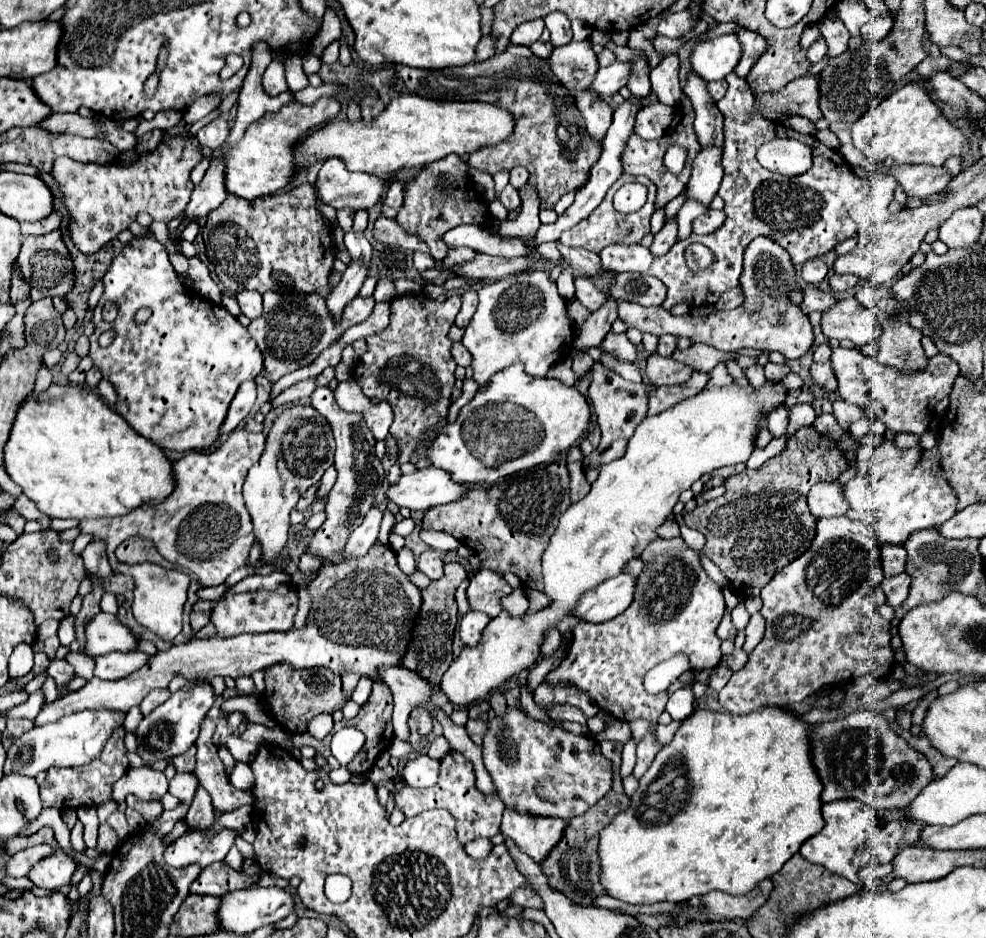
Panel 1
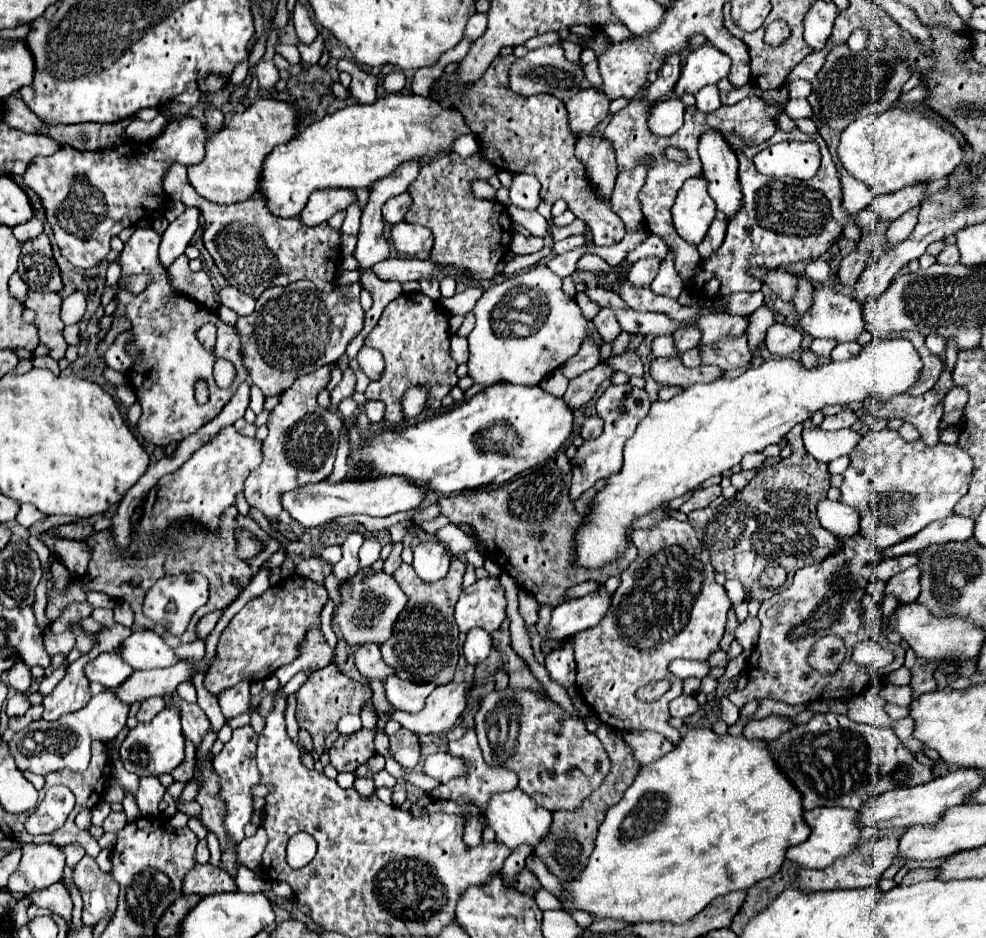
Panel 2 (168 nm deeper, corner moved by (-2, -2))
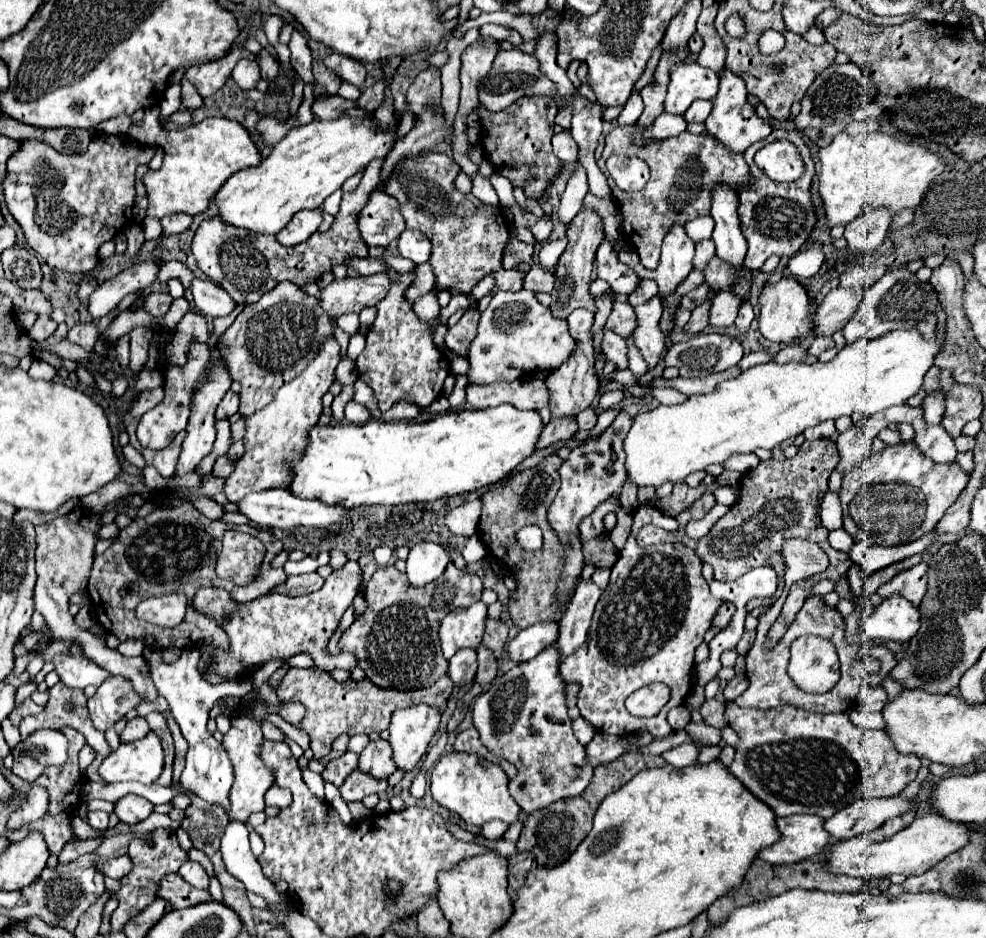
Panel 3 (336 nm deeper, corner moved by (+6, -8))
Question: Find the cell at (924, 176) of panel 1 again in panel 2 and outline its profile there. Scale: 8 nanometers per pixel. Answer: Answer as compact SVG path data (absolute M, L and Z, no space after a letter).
M926 186L924 188L904 188L900 192L890 192L888 196L876 196L874 198L876 218L884 222L894 222L898 216L908 212L910 208L920 206L924 192L926 192Z

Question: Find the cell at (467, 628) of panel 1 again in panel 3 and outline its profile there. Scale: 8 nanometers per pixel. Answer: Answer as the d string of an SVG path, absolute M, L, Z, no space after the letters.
M458 650L450 660L448 674L454 684L464 686L466 682L472 682L476 676L476 650Z

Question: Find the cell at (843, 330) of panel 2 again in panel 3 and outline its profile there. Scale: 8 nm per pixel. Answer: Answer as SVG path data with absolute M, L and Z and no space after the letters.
M782 278L778 284L764 284L762 294L760 294L760 332L772 340L772 342L794 342L800 338L816 336L814 334L814 318L812 318L812 308L810 308L810 296L808 290L794 278Z

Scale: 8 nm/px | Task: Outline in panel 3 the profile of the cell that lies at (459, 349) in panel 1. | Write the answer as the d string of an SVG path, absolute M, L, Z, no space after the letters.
M446 350L446 360L450 362L450 370L454 372L454 374L466 374L466 370L468 370L468 360L464 358L464 356L458 356L458 354L452 354L452 352L448 352Z

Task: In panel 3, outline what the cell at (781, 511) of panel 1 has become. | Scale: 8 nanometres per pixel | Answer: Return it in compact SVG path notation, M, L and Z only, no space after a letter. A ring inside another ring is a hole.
M806 440L800 446L800 452L790 460L784 456L782 446L776 446L772 450L772 460L760 462L758 468L754 468L742 476L740 496L736 500L736 504L730 506L730 512L716 522L716 526L710 530L708 536L704 536L702 540L692 540L684 530L686 520L696 518L696 514L698 514L698 510L694 510L694 506L678 514L678 524L680 524L678 530L682 530L682 534L684 534L682 542L686 546L690 546L702 558L702 562L708 562L714 568L714 578L720 582L736 580L742 574L746 574L750 568L756 568L756 566L774 566L778 572L778 580L784 582L784 570L786 570L786 564L782 560L784 540L802 538L802 540L816 542L824 548L824 552L828 554L828 560L830 560L830 566L826 568L824 576L838 582L836 592L840 594L840 598L854 600L848 580L846 580L846 570L850 568L852 562L850 562L848 554L836 552L828 544L828 530L820 522L820 502L828 490L828 476L836 468L838 462L840 462L838 448L830 440L814 440L814 442ZM744 526L746 526L746 530L744 530ZM734 530L738 530L738 534L732 538L728 548L722 548L724 540L720 540L716 544L718 538L722 538L722 536L726 538ZM750 536L752 536L752 540L750 540ZM722 558L728 560L728 564L718 564L718 560L722 560Z

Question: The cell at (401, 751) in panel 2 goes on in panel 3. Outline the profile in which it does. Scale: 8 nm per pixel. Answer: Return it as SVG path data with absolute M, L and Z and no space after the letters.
M380 738L370 742L360 754L358 768L372 774L374 778L388 778L396 770L396 762L392 762L392 746L388 746L388 740Z

